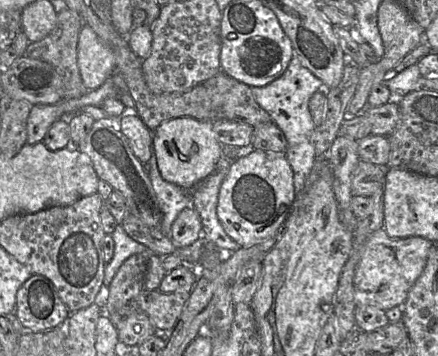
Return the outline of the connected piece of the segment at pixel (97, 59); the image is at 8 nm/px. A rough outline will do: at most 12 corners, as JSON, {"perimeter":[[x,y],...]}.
{"perimeter":[[86,24],[77,64],[88,91],[116,72],[113,51]]}

